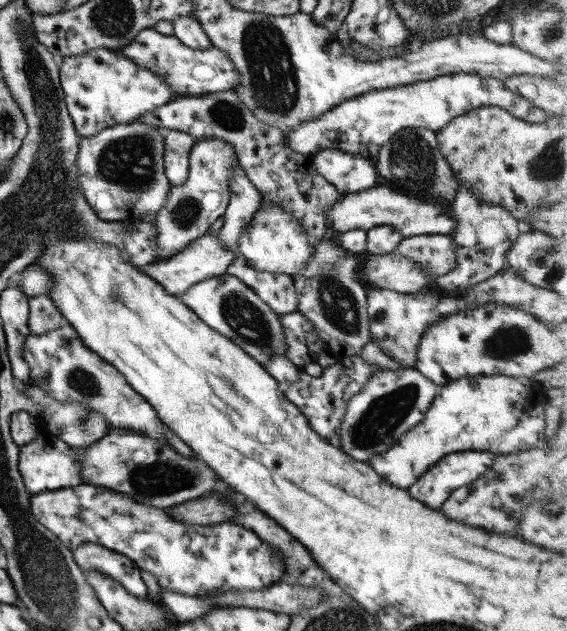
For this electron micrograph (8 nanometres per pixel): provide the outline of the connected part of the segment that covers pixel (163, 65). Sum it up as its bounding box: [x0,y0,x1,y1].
[113,28,238,96]

